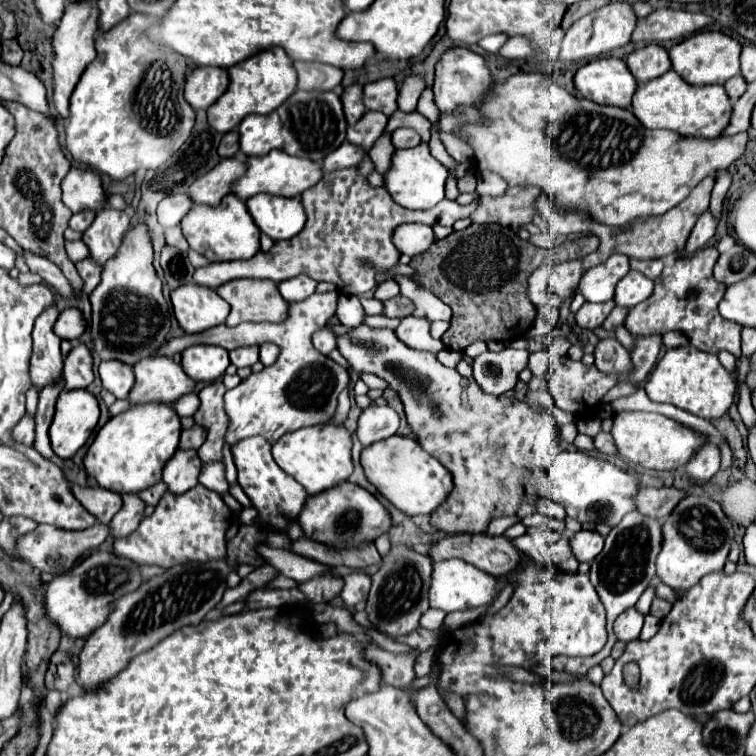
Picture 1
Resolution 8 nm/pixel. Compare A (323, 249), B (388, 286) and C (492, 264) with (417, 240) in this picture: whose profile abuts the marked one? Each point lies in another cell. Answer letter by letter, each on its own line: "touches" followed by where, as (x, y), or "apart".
A: touches (404, 224)
B: apart
C: touches (425, 251)

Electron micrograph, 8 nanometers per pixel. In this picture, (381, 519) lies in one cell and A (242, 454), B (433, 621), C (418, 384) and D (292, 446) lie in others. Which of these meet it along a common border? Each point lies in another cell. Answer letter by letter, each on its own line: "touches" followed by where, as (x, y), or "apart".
A: touches (302, 508)
B: apart
C: apart
D: touches (328, 488)

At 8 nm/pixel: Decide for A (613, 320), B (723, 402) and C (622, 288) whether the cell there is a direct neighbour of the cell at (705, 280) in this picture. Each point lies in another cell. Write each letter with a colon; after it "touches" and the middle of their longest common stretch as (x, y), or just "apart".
A: touches (626, 316)
B: touches (701, 349)
C: touches (647, 297)

